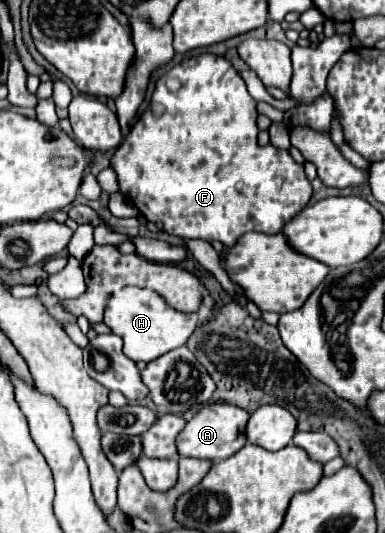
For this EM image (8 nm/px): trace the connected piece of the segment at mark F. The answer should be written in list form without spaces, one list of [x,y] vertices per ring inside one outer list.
[[[204,53],[204,55],[198,55],[198,57],[184,59],[180,65],[170,69],[162,79],[158,79],[156,91],[154,91],[152,101],[150,101],[150,107],[136,119],[130,135],[122,141],[122,145],[116,149],[114,157],[110,159],[110,167],[114,169],[114,173],[118,177],[120,193],[126,195],[126,197],[132,197],[132,193],[136,193],[136,203],[134,205],[138,207],[138,211],[148,221],[162,221],[164,223],[164,231],[168,235],[174,235],[174,237],[180,237],[180,239],[222,241],[226,247],[232,247],[236,243],[236,239],[242,237],[246,231],[262,231],[266,235],[280,233],[284,223],[290,221],[302,207],[306,207],[306,203],[308,203],[308,199],[312,195],[310,181],[304,175],[304,167],[300,163],[296,163],[286,149],[278,149],[274,145],[266,145],[266,147],[258,145],[256,117],[258,117],[256,101],[248,95],[244,79],[240,77],[238,71],[234,71],[234,67],[230,65],[230,61],[226,57]]]

